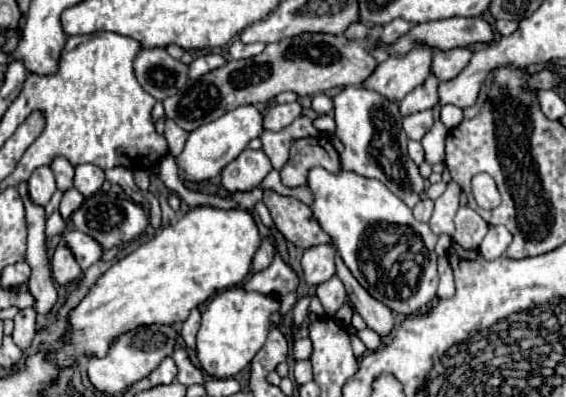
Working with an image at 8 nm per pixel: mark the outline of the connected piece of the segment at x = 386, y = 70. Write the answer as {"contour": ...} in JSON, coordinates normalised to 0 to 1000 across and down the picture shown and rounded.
{"contour":[[[737,116],[712,146],[687,141],[663,181],[641,207],[641,222],[655,222],[691,257],[708,257],[716,237],[747,212],[761,181],[765,126]]]}

